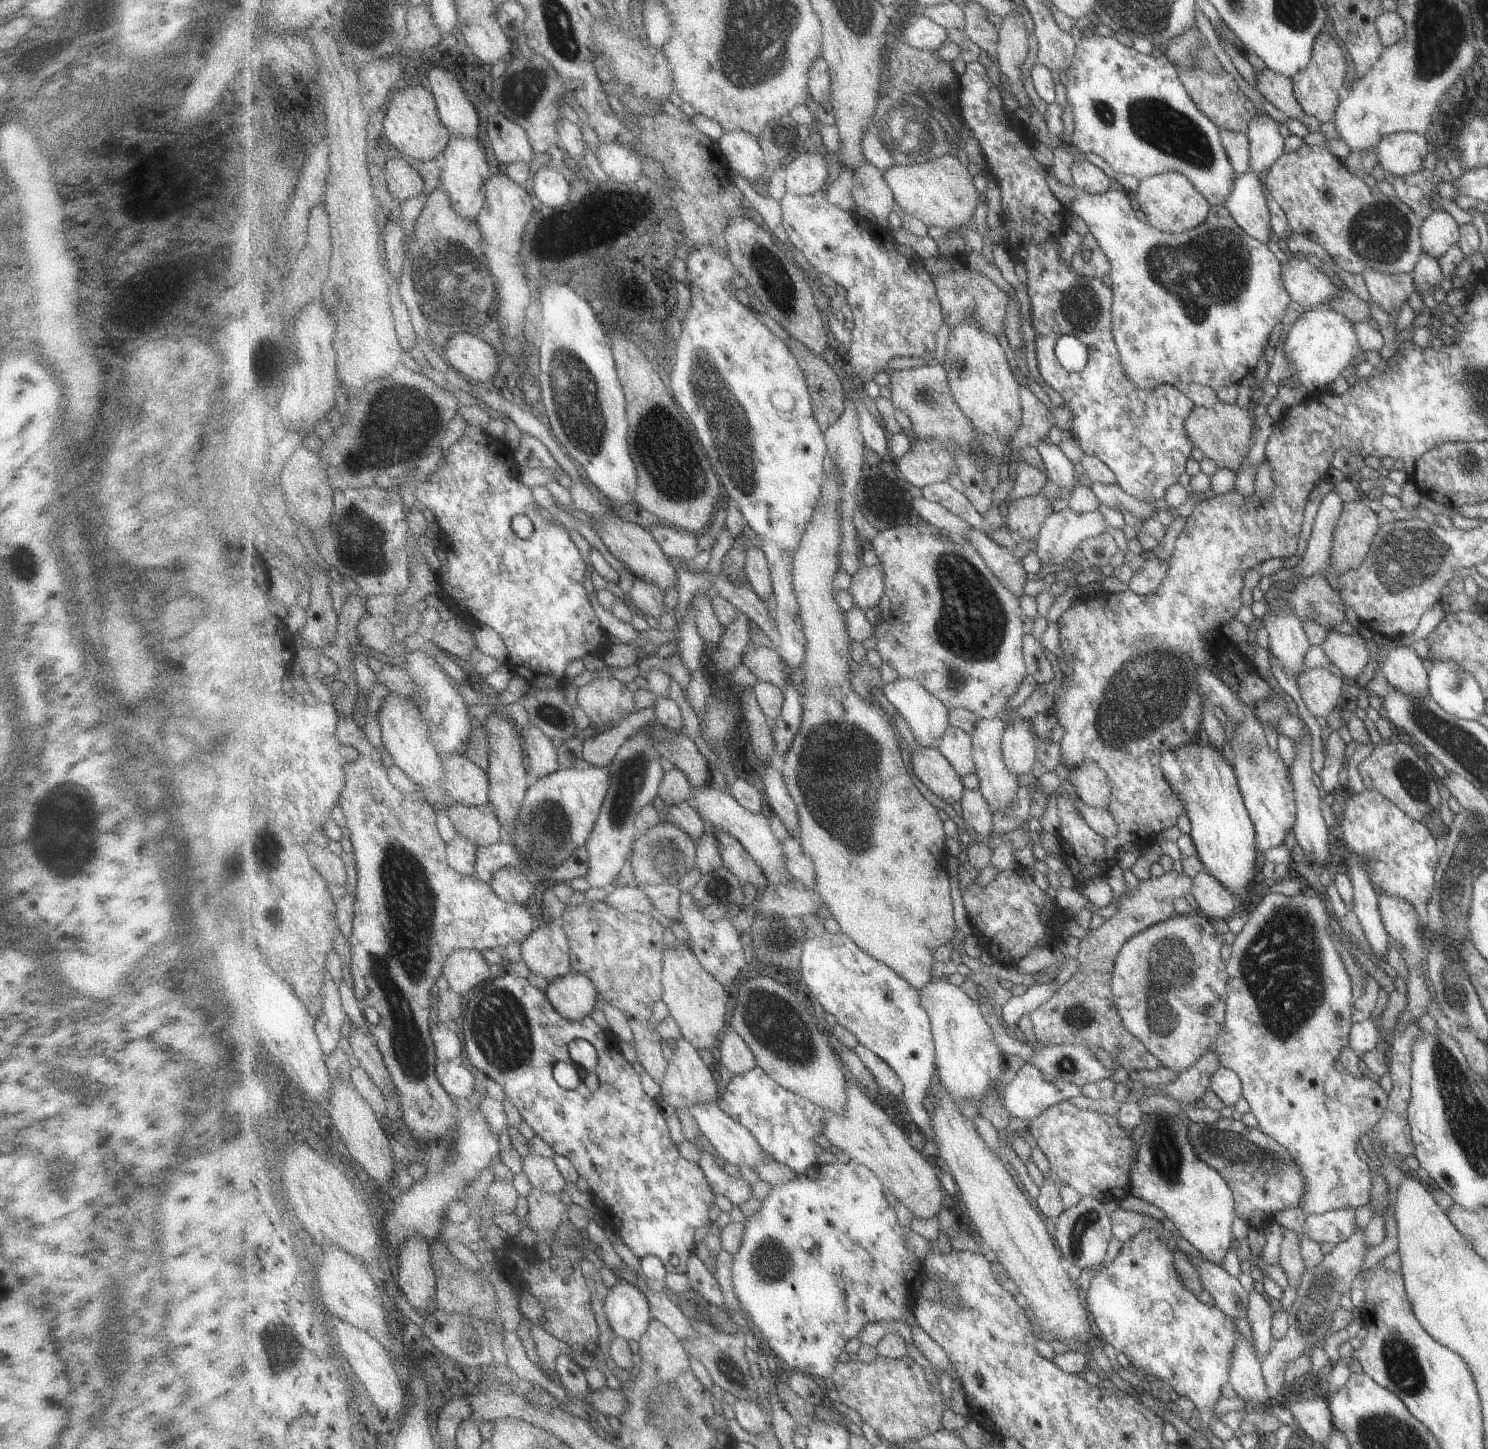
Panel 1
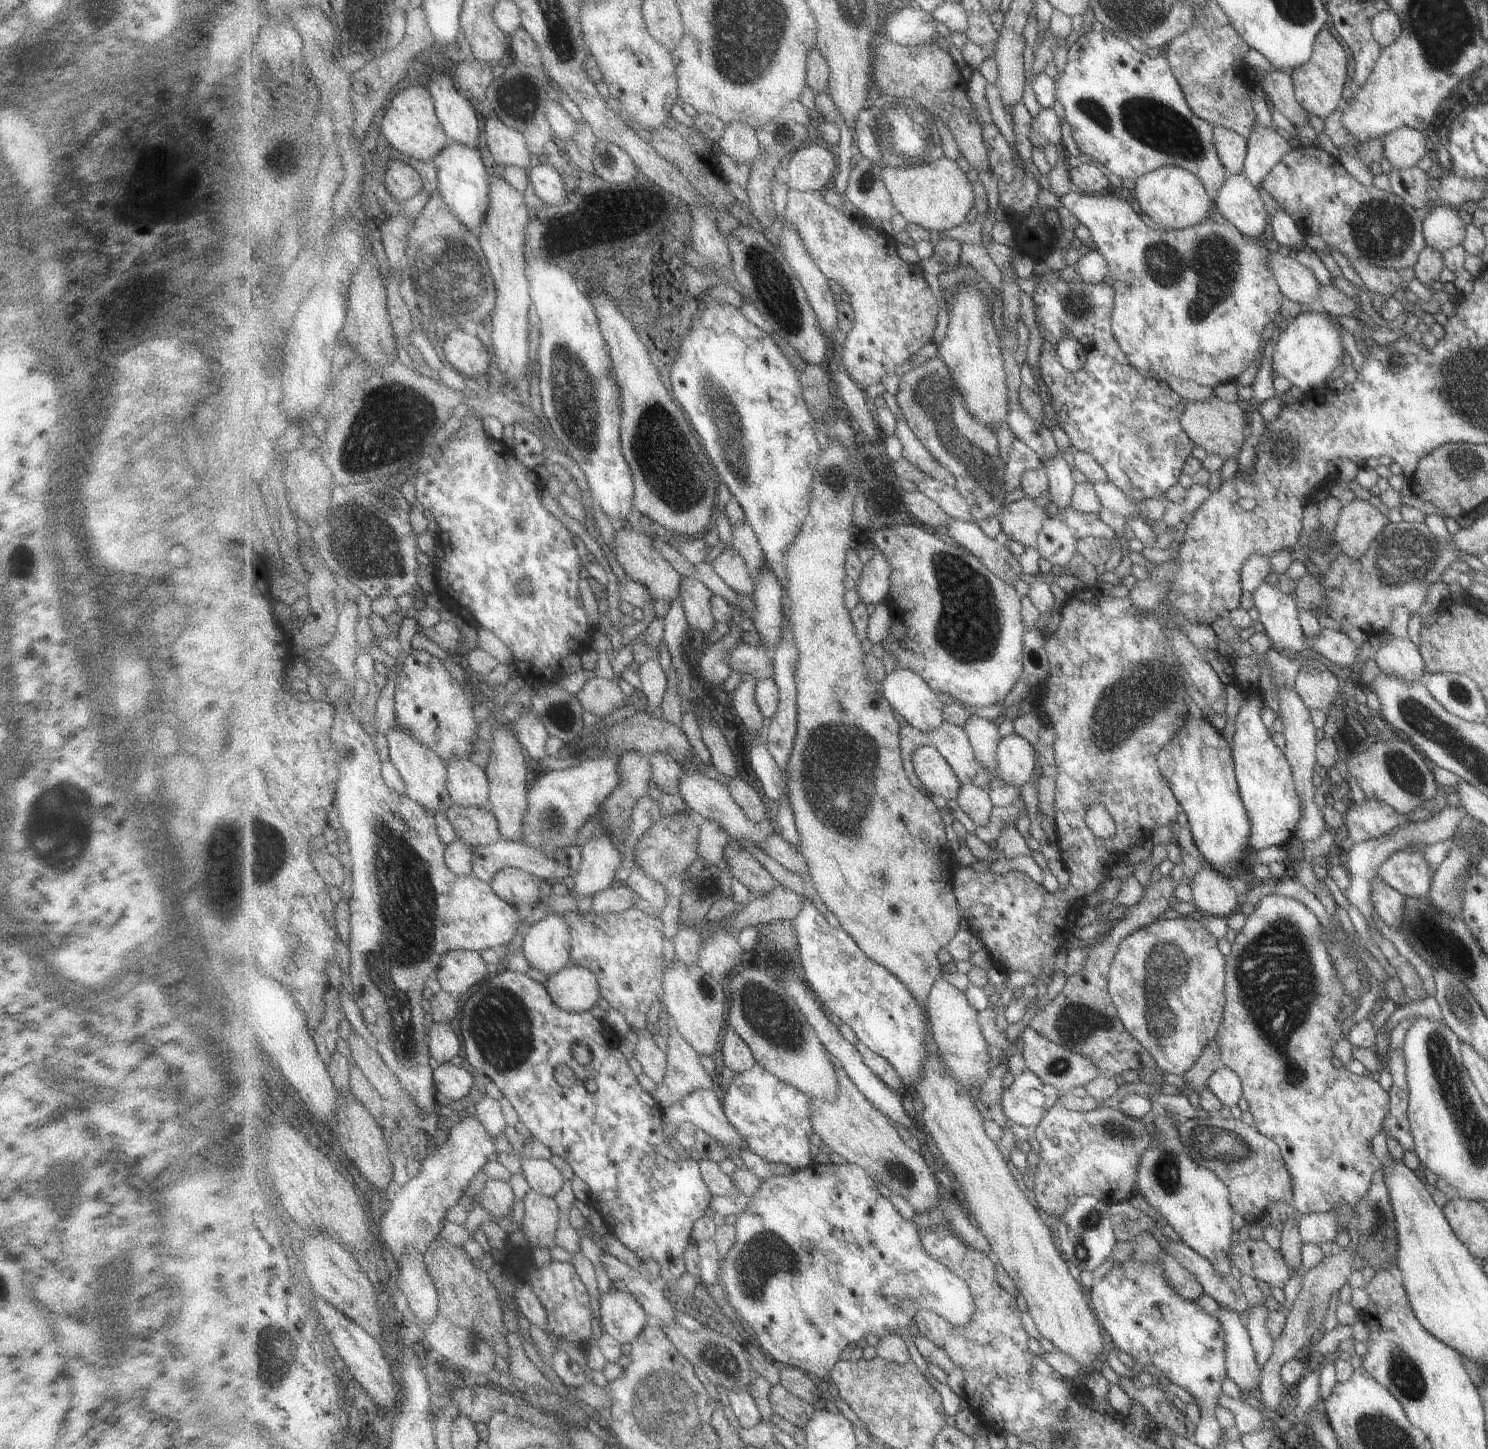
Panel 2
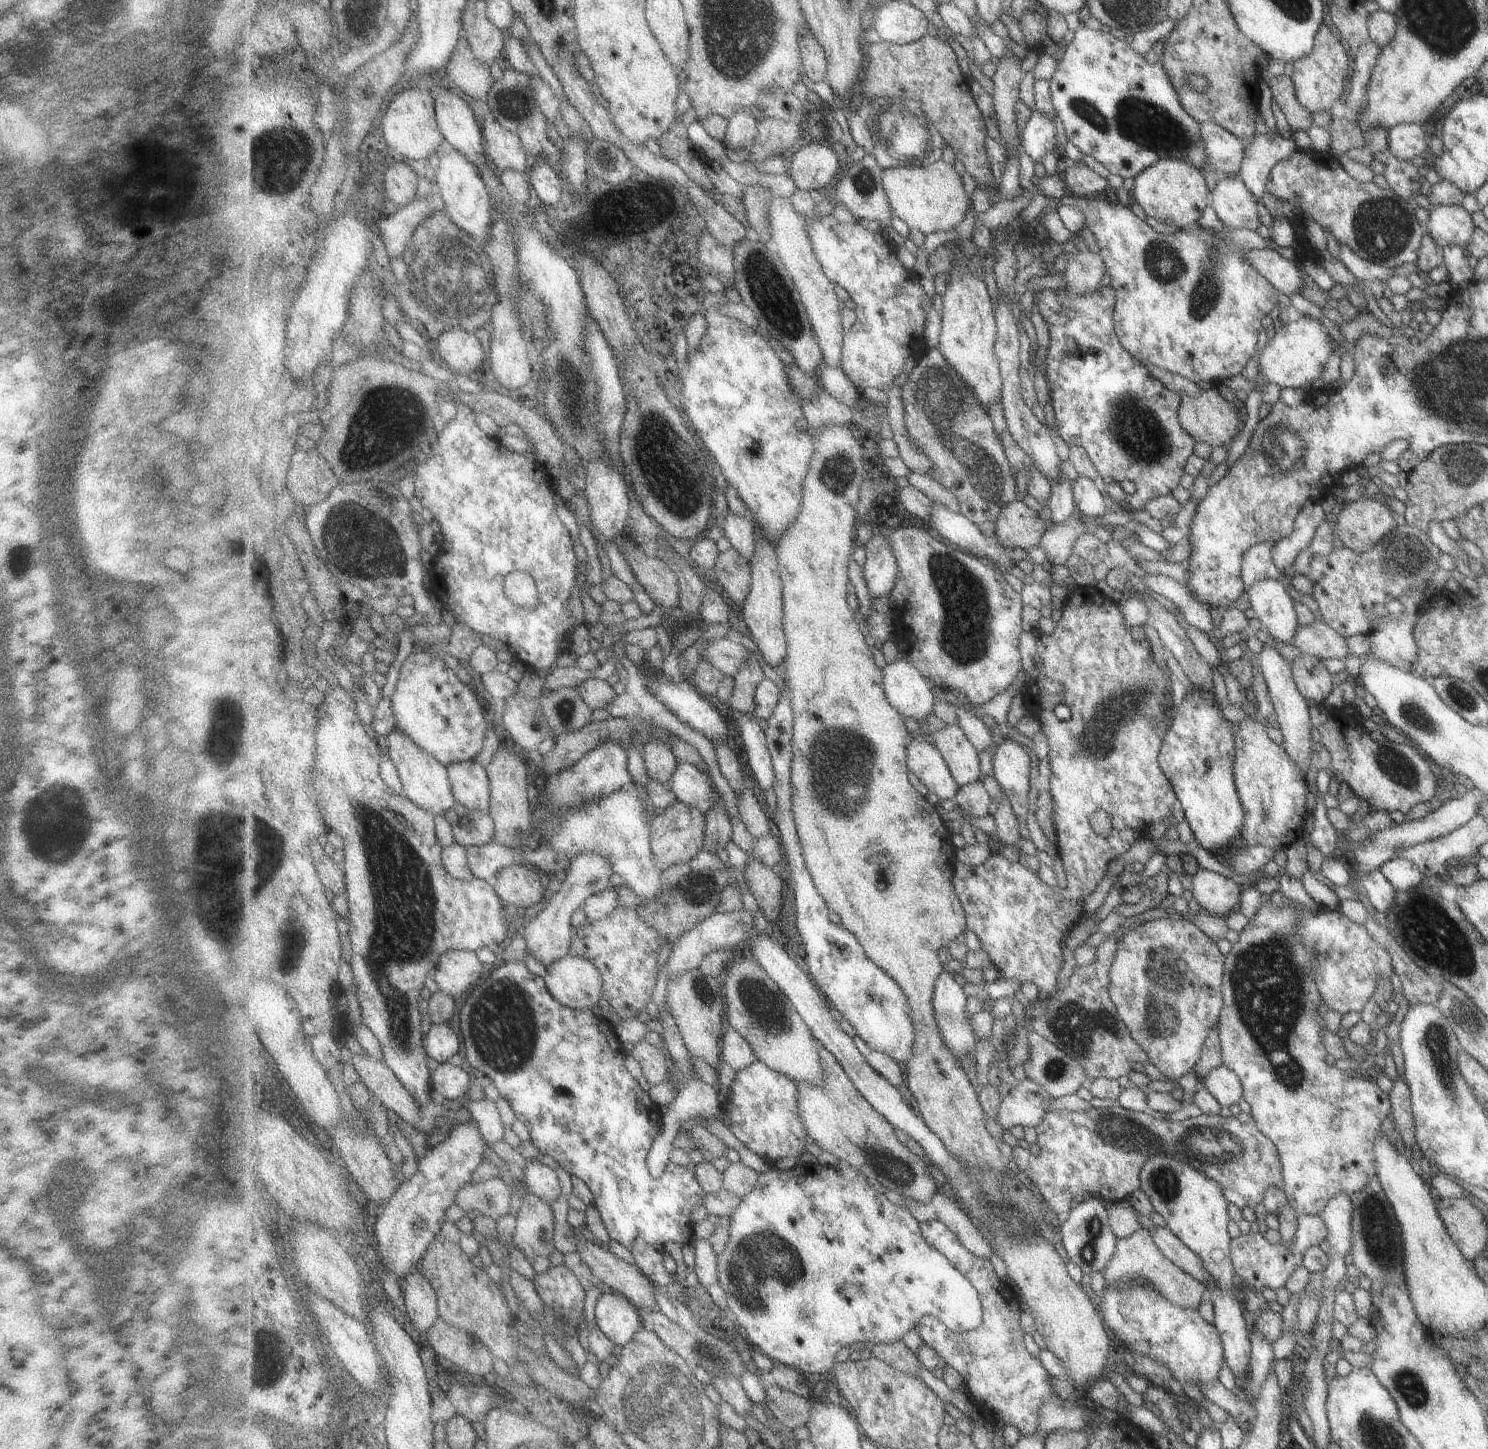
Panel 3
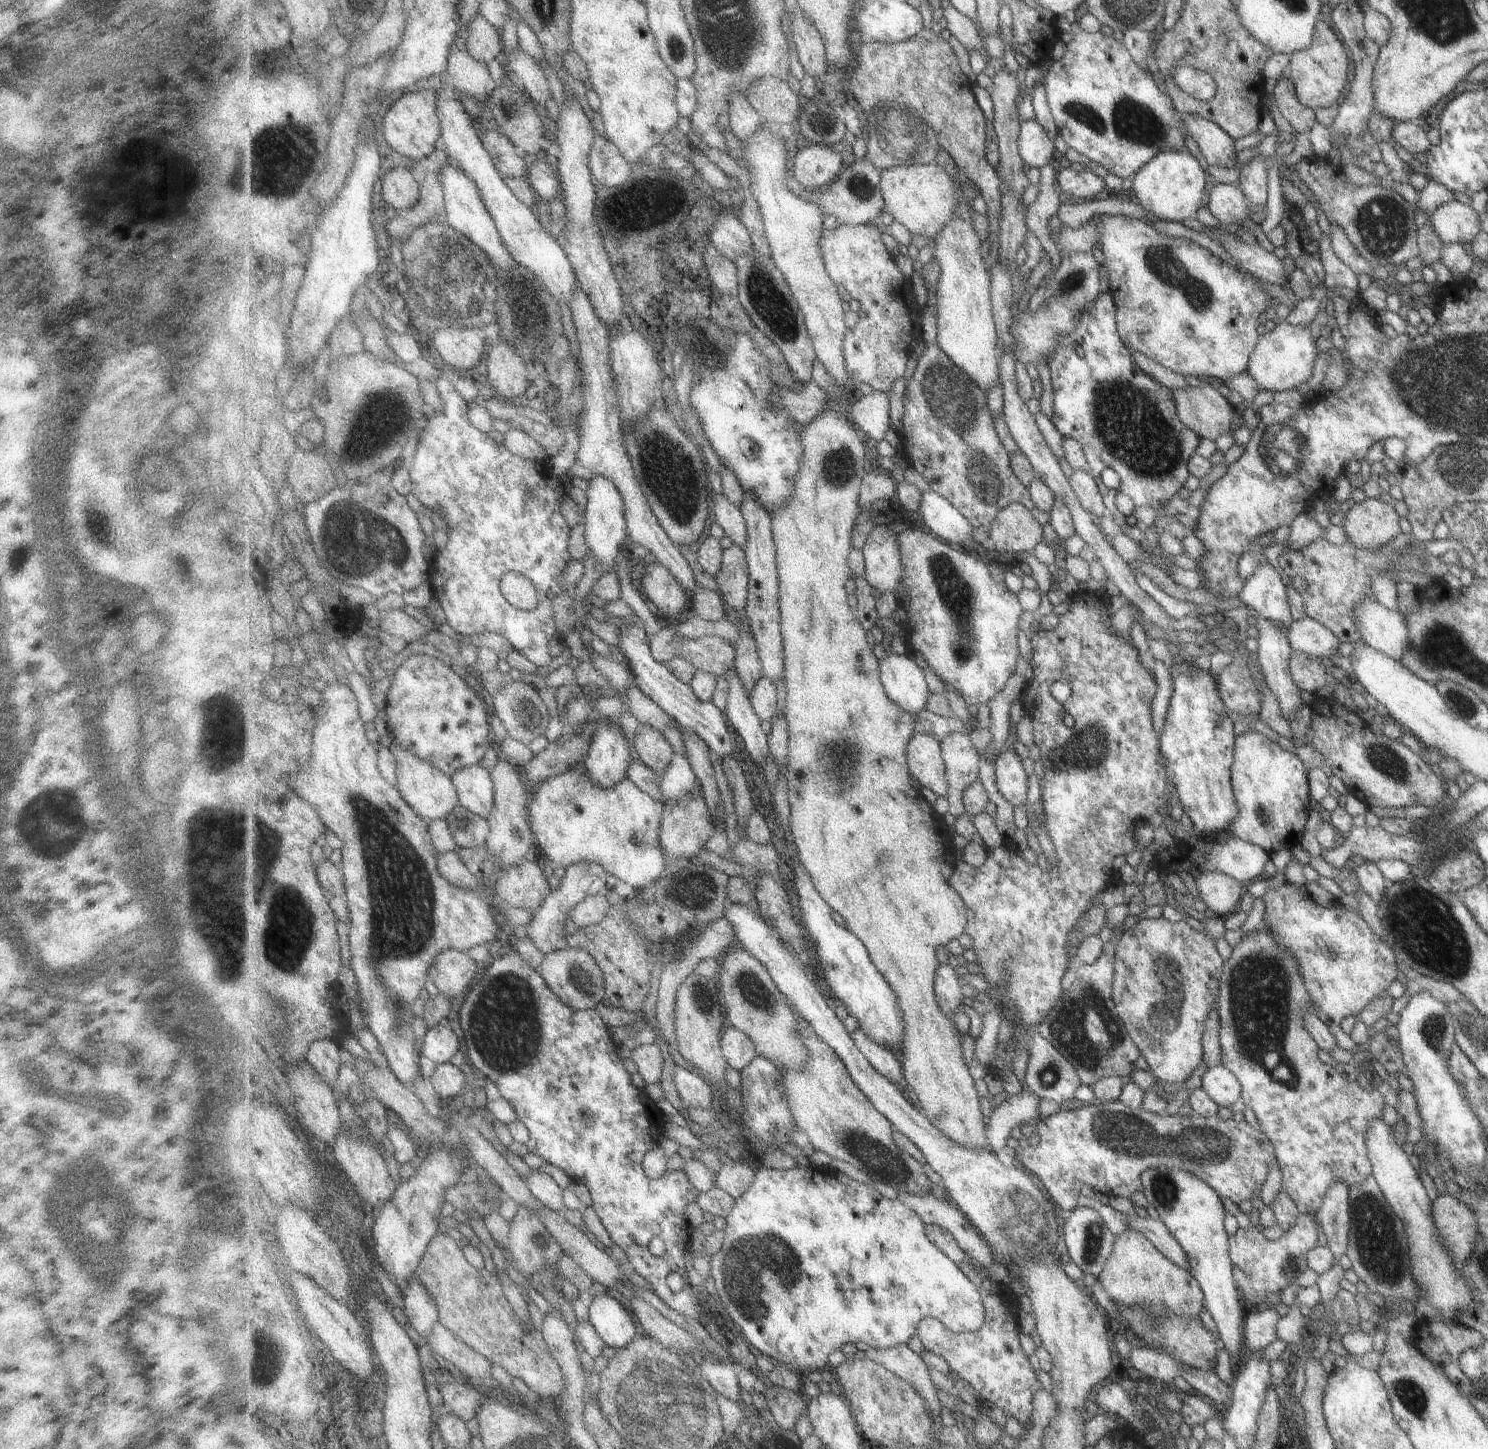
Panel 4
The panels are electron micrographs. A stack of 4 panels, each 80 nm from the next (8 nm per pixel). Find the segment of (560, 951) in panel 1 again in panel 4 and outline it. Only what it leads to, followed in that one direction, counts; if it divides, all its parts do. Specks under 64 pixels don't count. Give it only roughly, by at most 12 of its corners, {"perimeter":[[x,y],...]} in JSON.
{"perimeter":[[577,862],[526,925],[543,955],[567,948],[569,912],[604,892],[607,870]]}

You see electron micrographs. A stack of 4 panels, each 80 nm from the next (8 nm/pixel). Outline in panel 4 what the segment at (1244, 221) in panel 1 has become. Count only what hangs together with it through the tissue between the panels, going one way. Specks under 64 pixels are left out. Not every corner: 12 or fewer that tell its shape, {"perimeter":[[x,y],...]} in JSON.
{"perimeter":[[1237,183],[1209,190],[1207,209],[1219,224],[1241,225],[1249,204]]}

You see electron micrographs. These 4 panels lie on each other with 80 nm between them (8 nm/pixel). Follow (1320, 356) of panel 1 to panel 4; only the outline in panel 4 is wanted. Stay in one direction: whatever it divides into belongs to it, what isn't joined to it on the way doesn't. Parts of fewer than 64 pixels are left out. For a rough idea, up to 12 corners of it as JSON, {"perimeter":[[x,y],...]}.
{"perimeter":[[1285,322],[1260,330],[1245,368],[1257,390],[1311,377],[1315,338]]}

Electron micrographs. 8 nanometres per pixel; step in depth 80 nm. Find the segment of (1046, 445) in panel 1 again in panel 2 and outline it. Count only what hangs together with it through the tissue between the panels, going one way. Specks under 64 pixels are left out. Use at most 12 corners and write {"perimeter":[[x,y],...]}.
{"perimeter":[[1059,452],[1046,460],[1051,502],[1070,506],[1076,483]]}

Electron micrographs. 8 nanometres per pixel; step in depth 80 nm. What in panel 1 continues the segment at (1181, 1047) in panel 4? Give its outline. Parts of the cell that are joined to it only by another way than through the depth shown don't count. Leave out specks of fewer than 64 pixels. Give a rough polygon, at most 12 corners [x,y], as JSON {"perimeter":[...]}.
{"perimeter":[[1191,912],[1132,936],[1124,1025],[1179,1074],[1223,1026],[1223,935]]}

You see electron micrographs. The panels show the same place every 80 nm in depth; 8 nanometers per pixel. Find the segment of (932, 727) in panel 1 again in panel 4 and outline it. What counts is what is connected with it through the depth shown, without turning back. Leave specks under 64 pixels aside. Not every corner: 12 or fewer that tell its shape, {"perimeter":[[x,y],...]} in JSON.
{"perimeter":[[887,652],[880,678],[907,712],[926,710],[926,670],[912,656]]}

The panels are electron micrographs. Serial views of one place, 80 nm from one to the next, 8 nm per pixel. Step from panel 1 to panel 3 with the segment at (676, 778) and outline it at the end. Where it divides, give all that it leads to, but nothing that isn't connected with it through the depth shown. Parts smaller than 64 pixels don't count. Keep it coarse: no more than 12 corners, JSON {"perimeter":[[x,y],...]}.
{"perimeter":[[661,739],[644,744],[648,776],[667,786],[680,765]]}

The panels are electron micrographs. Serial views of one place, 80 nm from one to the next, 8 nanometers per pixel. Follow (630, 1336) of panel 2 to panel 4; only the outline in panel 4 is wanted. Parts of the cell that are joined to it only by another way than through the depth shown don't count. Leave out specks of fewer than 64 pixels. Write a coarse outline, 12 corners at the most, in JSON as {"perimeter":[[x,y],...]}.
{"perimeter":[[595,1291],[588,1322],[607,1346],[635,1338],[629,1310]]}

